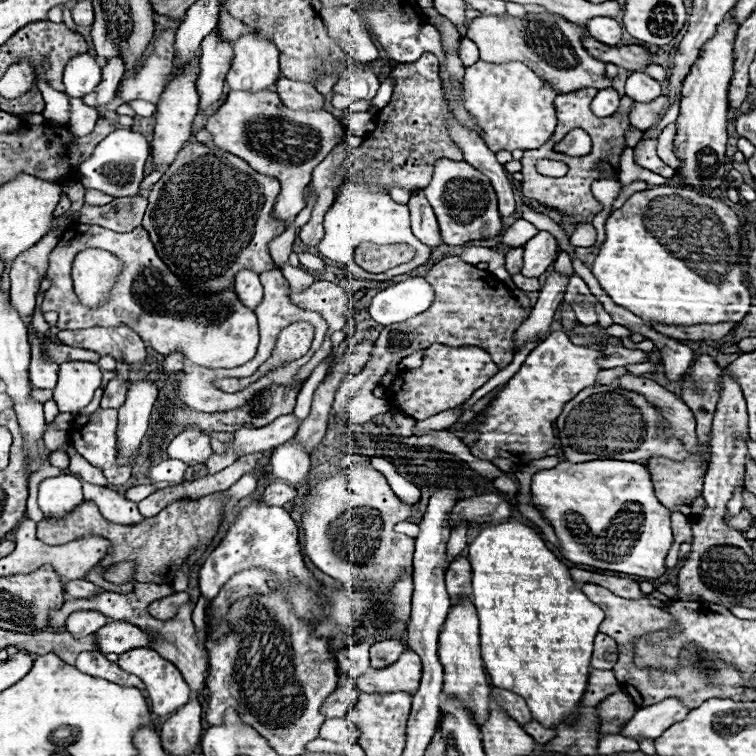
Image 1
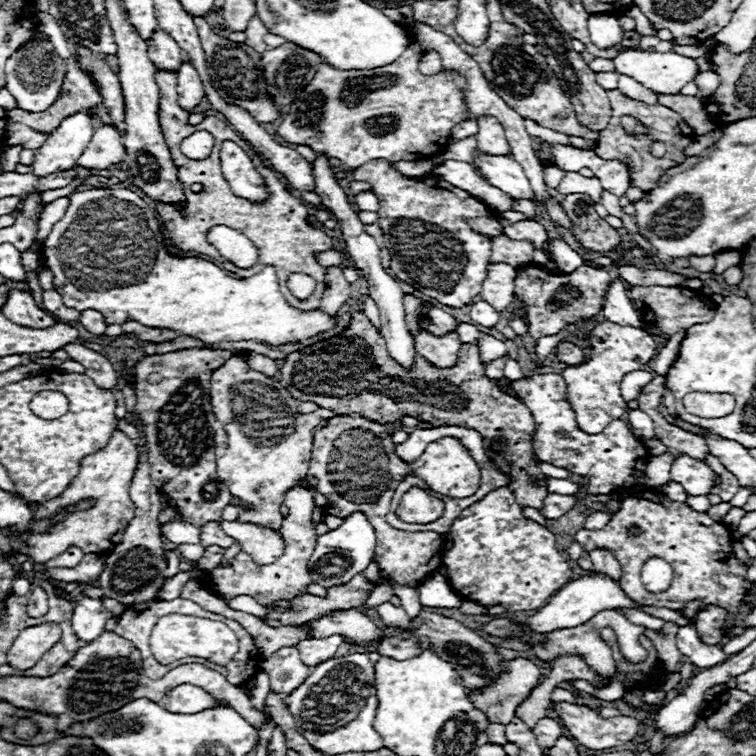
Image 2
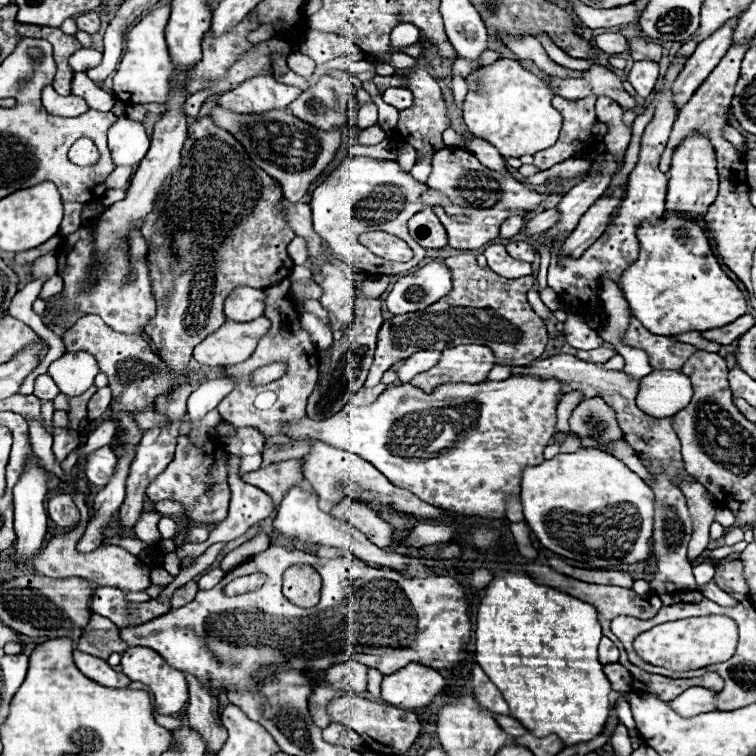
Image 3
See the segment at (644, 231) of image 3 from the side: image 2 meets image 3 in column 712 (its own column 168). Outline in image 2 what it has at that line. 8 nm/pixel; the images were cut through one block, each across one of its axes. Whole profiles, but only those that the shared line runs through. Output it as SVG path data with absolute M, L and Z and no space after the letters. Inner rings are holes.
M90 188L74 192L68 198L70 206L66 214L58 224L54 224L40 250L42 264L54 274L54 288L68 308L78 312L98 310L106 324L136 320L150 328L170 328L198 338L204 344L236 340L254 340L268 346L296 344L322 334L336 324L336 316L328 316L322 308L314 308L310 312L292 308L280 294L272 266L266 266L250 278L232 278L212 262L170 256L160 240L160 224L154 220L154 208L128 188Z

